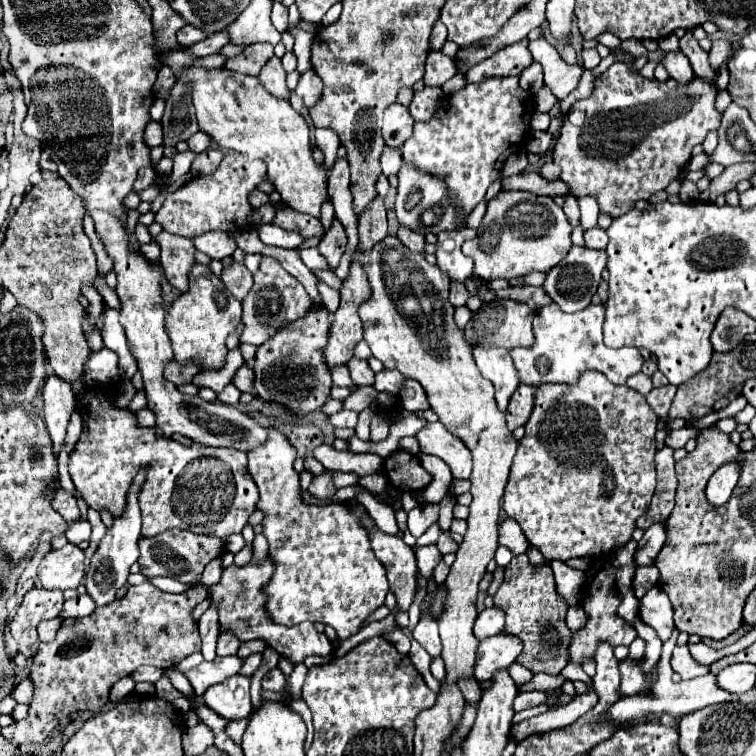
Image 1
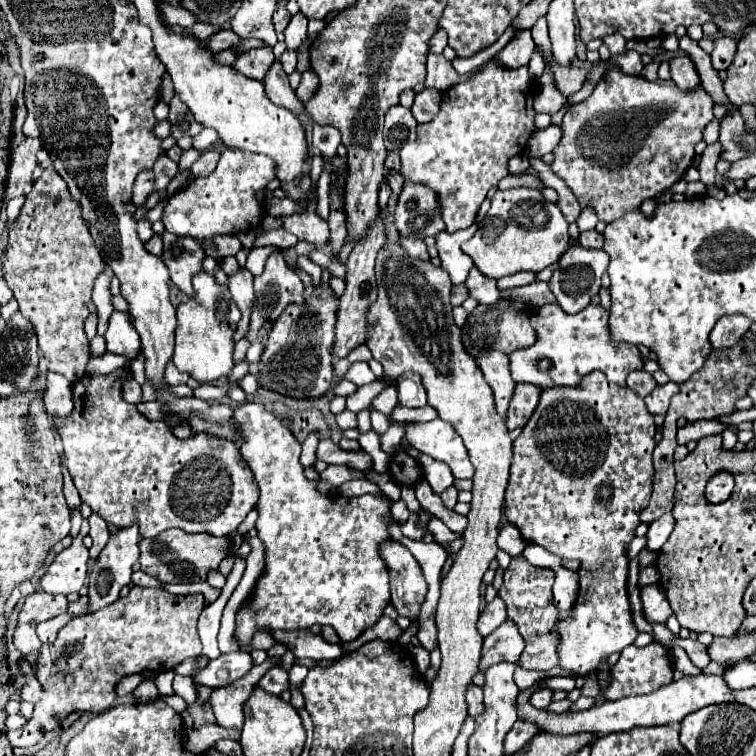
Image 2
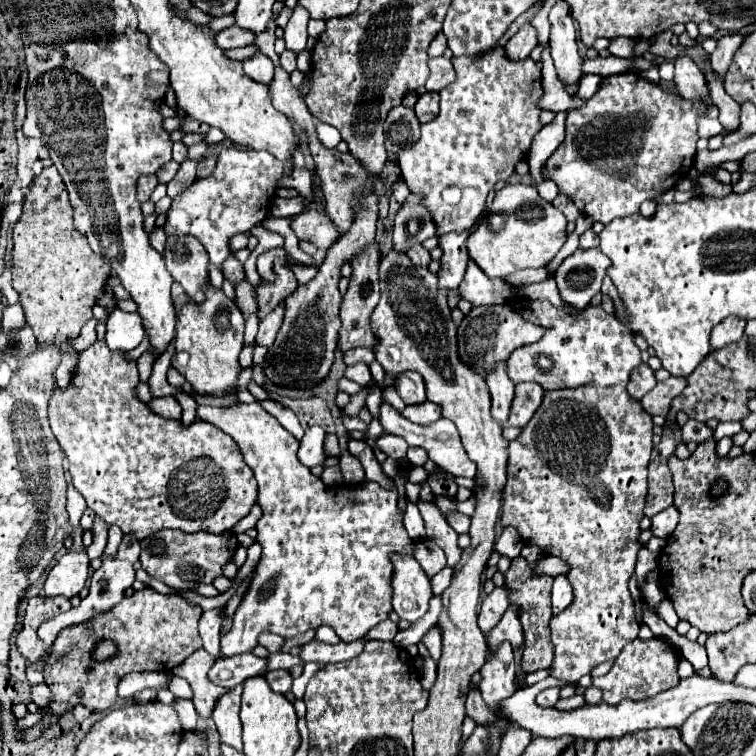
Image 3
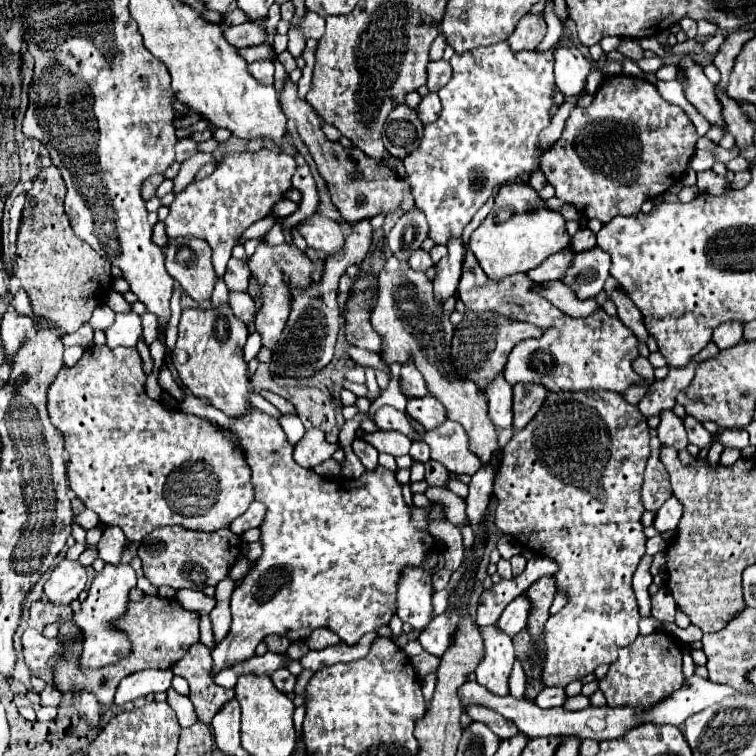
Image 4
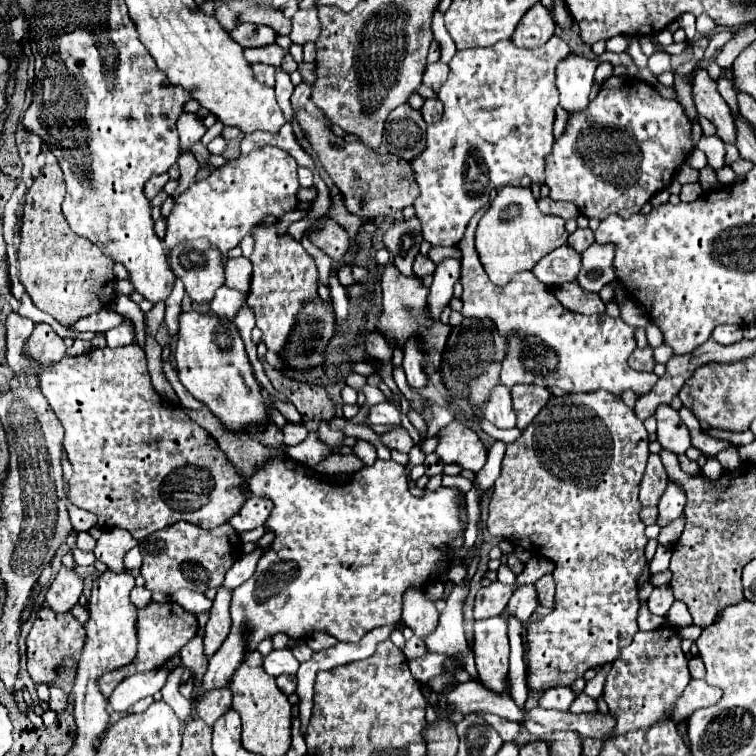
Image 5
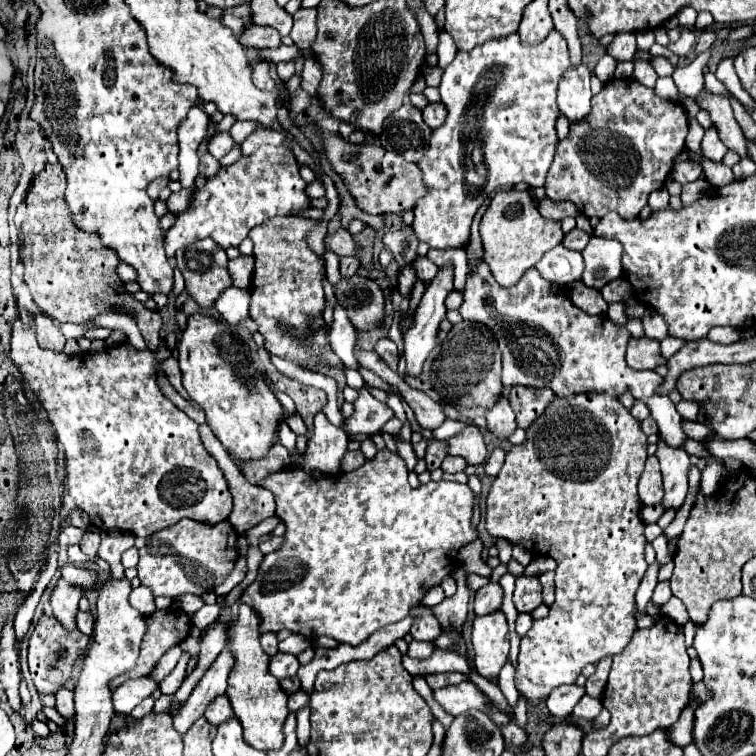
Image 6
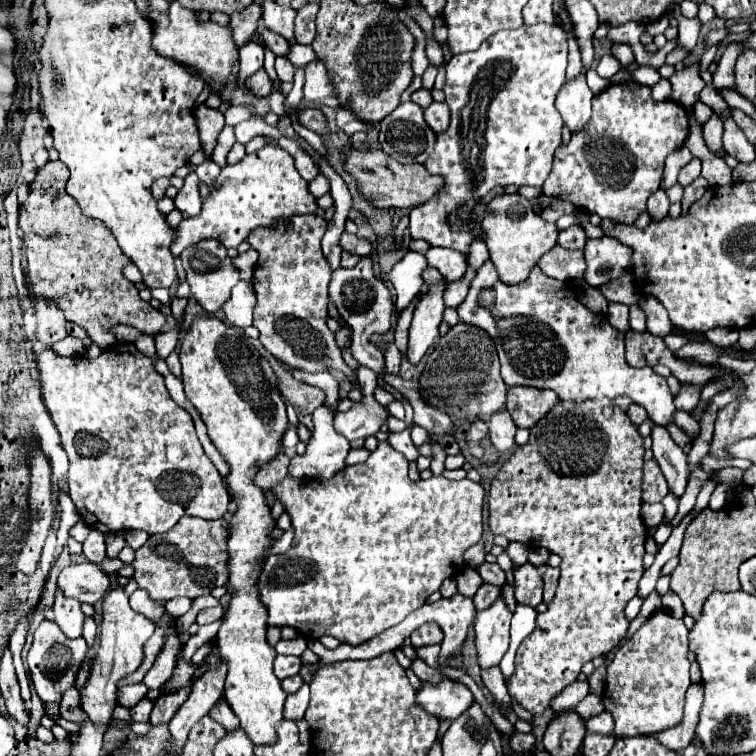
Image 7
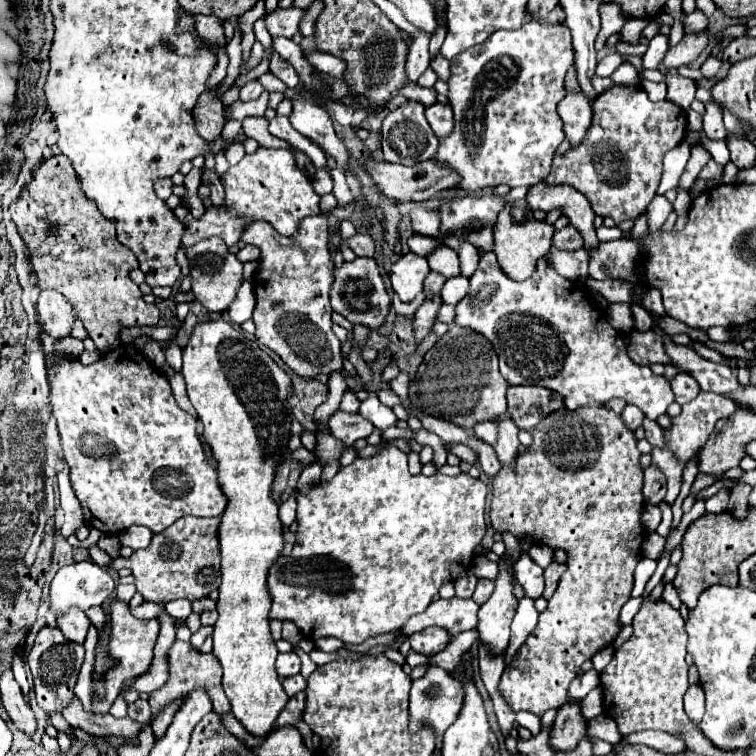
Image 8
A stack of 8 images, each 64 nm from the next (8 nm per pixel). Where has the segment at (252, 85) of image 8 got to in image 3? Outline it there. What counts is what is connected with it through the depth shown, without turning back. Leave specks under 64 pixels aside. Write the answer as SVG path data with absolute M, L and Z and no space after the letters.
M256 52L256 54L252 54L250 58L246 58L246 60L242 62L242 68L244 68L244 72L246 72L252 80L256 80L256 82L260 82L260 84L270 84L272 74L274 74L274 64L272 64L272 60L270 60L266 54L262 54L262 52Z

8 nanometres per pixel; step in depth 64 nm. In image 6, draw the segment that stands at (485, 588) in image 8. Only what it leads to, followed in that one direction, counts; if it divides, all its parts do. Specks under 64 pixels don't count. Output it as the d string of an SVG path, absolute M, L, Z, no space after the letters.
M490 582L484 588L480 588L476 592L474 598L474 614L476 616L484 616L490 612L498 612L502 608L502 598L504 598L504 590L500 584Z

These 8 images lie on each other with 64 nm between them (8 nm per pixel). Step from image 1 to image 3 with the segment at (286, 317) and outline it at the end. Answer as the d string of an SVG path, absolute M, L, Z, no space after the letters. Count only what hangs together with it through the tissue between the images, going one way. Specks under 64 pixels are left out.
M274 260L274 274L276 278L272 282L260 280L256 286L256 296L258 296L258 320L266 316L266 312L272 312L278 304L282 304L290 294L296 292L300 286L292 270L282 264L282 260Z

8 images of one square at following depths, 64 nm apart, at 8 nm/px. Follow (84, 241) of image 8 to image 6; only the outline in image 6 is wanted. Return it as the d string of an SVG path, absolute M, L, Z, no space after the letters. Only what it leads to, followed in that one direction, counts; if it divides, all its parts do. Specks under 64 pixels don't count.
M46 164L28 188L26 218L20 228L20 262L24 264L24 282L34 302L56 322L74 324L84 324L104 310L126 312L138 322L138 328L144 336L148 350L156 352L160 344L158 336L162 326L160 314L144 308L142 302L134 300L132 294L124 292L120 278L116 274L116 266L120 262L118 256L108 248L102 248L100 238L96 234L82 232L72 224L64 200L64 188L66 176L60 164Z

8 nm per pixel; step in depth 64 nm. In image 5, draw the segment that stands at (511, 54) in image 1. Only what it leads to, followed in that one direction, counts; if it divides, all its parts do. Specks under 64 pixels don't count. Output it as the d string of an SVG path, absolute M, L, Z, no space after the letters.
M534 4L518 22L512 36L518 48L538 48L554 34L554 22L542 4Z

